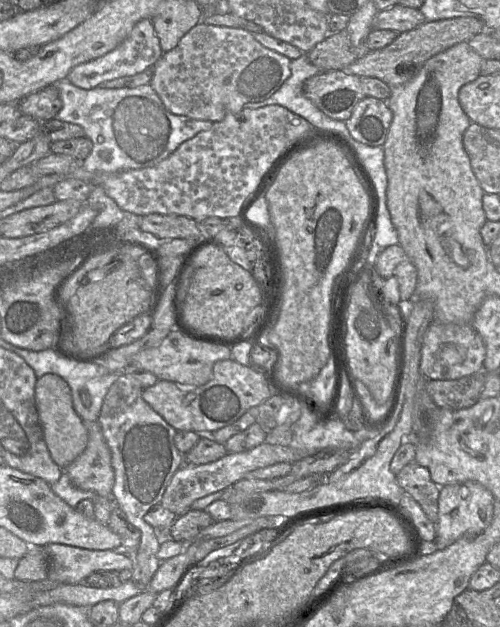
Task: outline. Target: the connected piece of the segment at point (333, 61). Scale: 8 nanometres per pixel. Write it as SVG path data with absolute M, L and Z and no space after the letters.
M347 31L328 35L308 53L310 62L321 72L343 70L356 61Z

